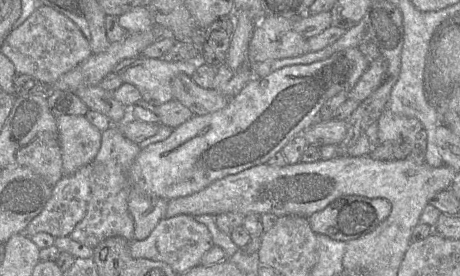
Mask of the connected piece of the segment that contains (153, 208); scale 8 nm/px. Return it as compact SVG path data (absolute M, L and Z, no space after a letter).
M131 188L128 209L134 221L135 240L146 239L164 217L169 200Z

